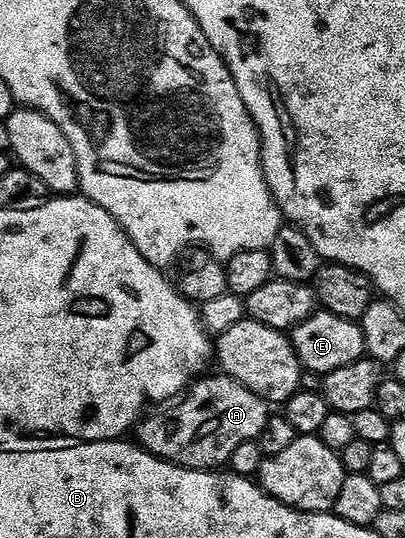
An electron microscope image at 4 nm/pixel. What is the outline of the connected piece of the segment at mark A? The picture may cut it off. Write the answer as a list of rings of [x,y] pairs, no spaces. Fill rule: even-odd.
[[[216,374],[198,378],[180,401],[158,410],[158,415],[150,414],[136,428],[136,442],[168,463],[192,471],[215,471],[228,464],[231,453],[243,441],[260,440],[263,425],[267,425],[271,414],[270,404],[231,376]]]

